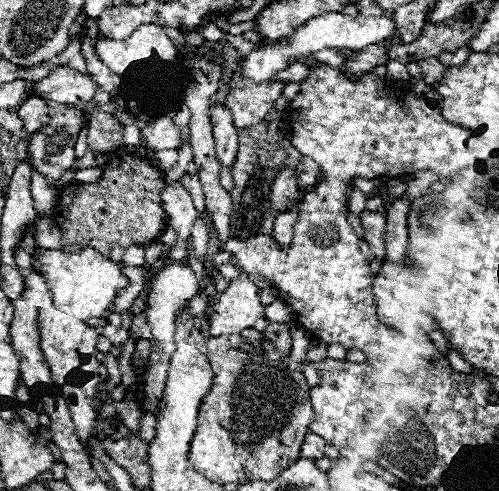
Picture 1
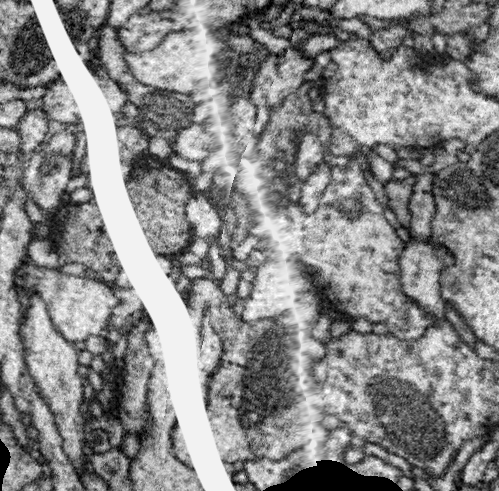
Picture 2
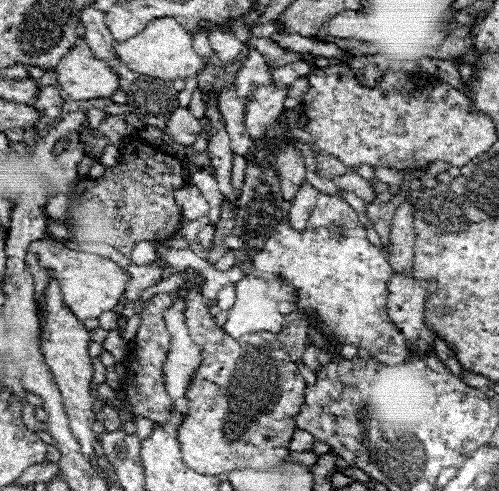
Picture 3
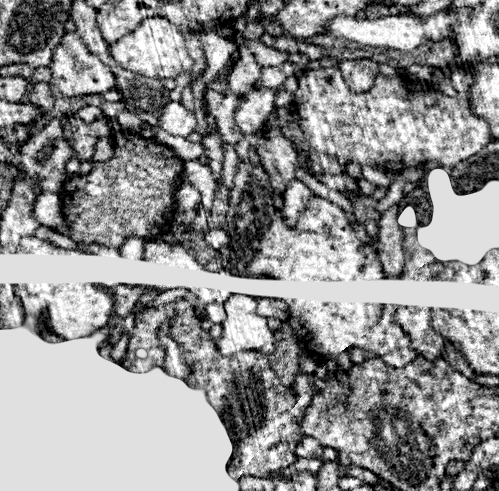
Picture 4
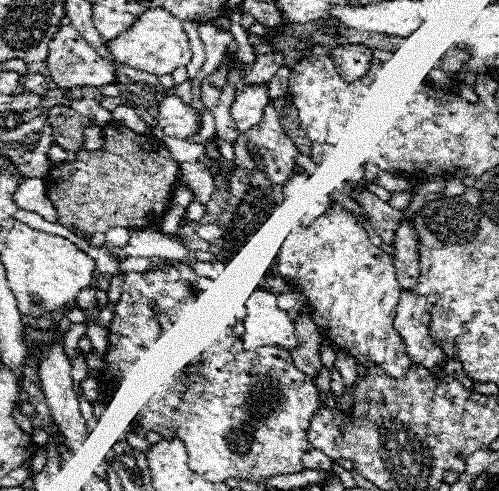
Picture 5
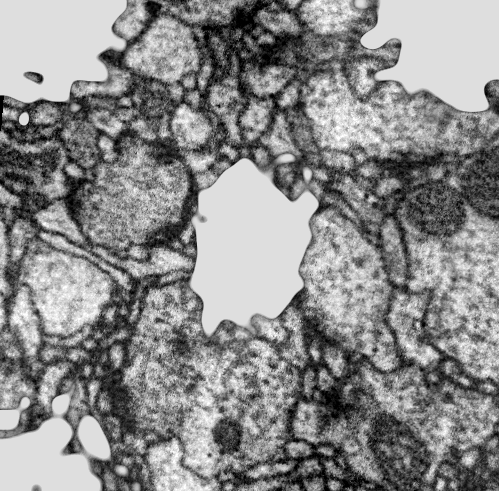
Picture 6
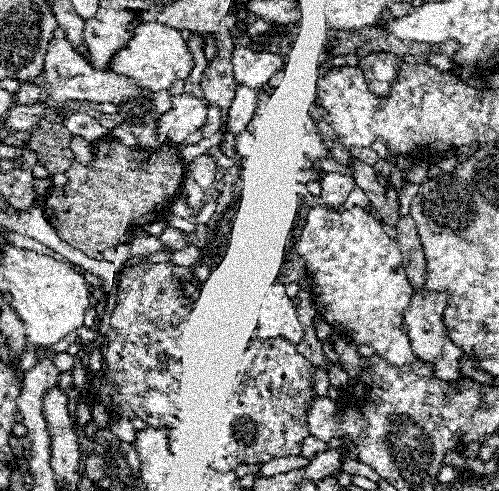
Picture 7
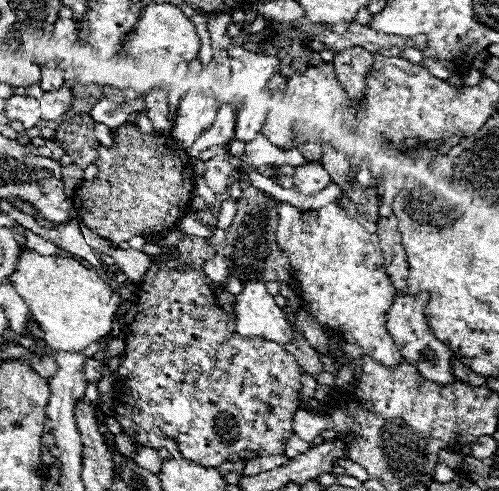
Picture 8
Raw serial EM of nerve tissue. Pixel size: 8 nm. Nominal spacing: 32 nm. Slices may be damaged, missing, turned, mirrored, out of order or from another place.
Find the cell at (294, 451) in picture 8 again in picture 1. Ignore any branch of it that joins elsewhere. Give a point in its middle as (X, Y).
(314, 446)

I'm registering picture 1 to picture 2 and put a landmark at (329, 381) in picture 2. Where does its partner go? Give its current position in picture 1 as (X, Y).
(325, 414)

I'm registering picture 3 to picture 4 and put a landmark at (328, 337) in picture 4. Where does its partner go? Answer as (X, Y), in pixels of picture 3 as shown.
(337, 318)

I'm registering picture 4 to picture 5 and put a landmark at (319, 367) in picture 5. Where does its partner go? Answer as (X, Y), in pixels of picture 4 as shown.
(297, 377)

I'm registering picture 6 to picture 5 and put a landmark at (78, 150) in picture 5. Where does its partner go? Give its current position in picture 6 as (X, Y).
(97, 165)

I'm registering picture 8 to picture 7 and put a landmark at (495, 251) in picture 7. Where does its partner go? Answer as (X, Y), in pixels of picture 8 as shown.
(479, 249)

